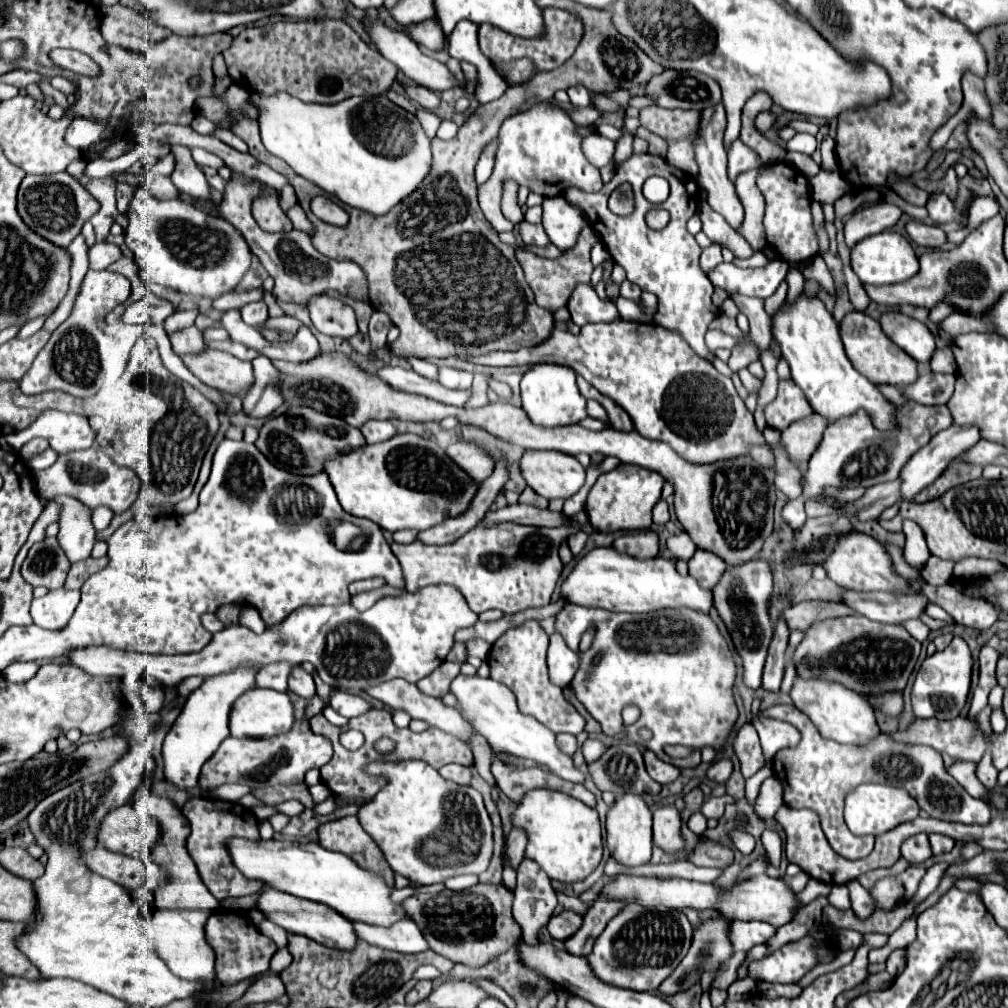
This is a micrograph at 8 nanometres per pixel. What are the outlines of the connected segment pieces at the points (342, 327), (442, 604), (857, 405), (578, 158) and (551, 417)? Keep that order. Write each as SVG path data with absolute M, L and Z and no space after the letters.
M326 294L312 296L308 300L308 310L314 328L322 334L340 338L352 338L358 334L354 310L338 298L330 298Z
M436 584L436 586L420 588L414 594L404 590L400 596L384 596L372 608L364 612L356 610L350 602L336 604L336 606L302 606L302 608L296 608L276 628L266 628L264 634L254 634L244 626L228 626L226 630L214 634L212 642L202 652L194 652L194 654L154 656L154 654L122 652L122 650L110 650L110 648L84 648L84 650L74 652L70 660L92 676L114 676L114 678L152 676L158 682L164 682L166 686L176 686L188 676L206 678L214 674L224 674L246 662L258 662L262 666L276 662L276 660L288 660L294 664L310 662L316 668L318 676L328 686L340 688L346 692L360 692L366 686L374 686L374 684L394 680L394 678L404 678L408 682L422 680L446 660L448 652L454 646L456 630L474 626L476 622L478 622L478 616L468 608L468 604L464 602L464 596L454 586Z
M802 294L792 306L784 304L784 308L772 318L772 334L780 342L782 356L790 364L792 380L802 388L816 414L824 416L828 422L838 422L840 418L852 416L856 410L864 410L878 430L894 432L900 428L894 406L874 382L852 366L840 340L840 326L820 298L806 298Z
M538 102L526 112L514 114L504 120L496 140L496 164L494 172L478 188L478 202L486 216L486 220L492 224L498 232L512 232L514 224L504 218L501 210L502 192L504 182L514 180L516 184L528 186L532 192L538 192L542 196L556 196L562 194L566 188L576 186L586 192L598 192L602 188L600 170L584 158L582 152L582 140L584 136L578 132L580 124L576 124L566 110L560 106L550 106L546 102Z
M536 364L536 366L532 366L522 376L520 398L522 398L524 412L528 414L528 418L536 426L554 428L554 426L578 424L586 416L586 400L578 392L576 374L568 366L558 366L558 364Z

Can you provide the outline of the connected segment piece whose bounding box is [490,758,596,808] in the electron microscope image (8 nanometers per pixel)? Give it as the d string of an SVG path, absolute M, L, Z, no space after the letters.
M498 758L492 760L490 770L496 778L496 786L514 802L518 802L532 788L550 788L550 790L564 792L572 798L578 798L590 808L596 808L596 796L590 790L586 790L582 784L566 782L566 780L546 772L546 770L510 766L508 762L502 762Z

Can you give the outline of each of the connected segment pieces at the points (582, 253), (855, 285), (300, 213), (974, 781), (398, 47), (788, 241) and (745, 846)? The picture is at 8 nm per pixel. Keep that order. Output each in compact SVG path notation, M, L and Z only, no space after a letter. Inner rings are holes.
M586 226L578 238L578 244L564 252L558 260L546 260L546 258L540 258L524 248L520 248L516 252L516 258L518 262L522 264L524 268L524 274L526 274L526 280L530 284L530 288L534 290L536 294L536 302L548 310L558 310L560 306L566 306L572 290L578 286L578 284L590 284L590 276L592 276L592 262L590 262L590 248L594 246L594 242L598 242L598 236L596 232L592 230L592 226Z
M844 264L842 266L842 272L844 272L844 278L846 278L846 286L848 286L848 294L850 294L850 300L854 304L856 310L864 310L868 304L870 304L870 298L862 286L862 282L858 282L858 276L854 274L854 270Z
M296 204L296 206L292 206L290 210L288 210L288 218L290 218L290 222L292 222L292 226L296 228L296 230L302 230L302 232L308 232L310 230L310 226L308 226L308 218L306 218L306 214L304 214L304 210L302 210L302 206L300 204Z
M954 762L950 768L948 768L948 772L956 778L956 782L966 790L966 792L970 792L974 798L978 798L978 800L984 800L984 796L986 796L986 788L978 782L978 778L974 776L974 772L972 772L972 768L968 766L968 762Z
M370 8L370 10L366 12L366 16L372 18L372 26L370 26L370 30L368 30L368 36L370 36L372 42L378 46L380 54L382 54L386 60L390 60L392 64L396 64L398 70L402 70L408 78L416 80L418 84L422 84L424 88L430 88L430 90L434 90L434 92L442 92L442 90L450 90L450 88L460 88L460 86L462 86L462 84L452 76L452 72L446 68L446 64L442 64L442 62L438 62L438 60L428 58L426 54L422 54L420 48L418 48L418 44L416 44L410 36L406 36L406 34L402 34L402 32L398 32L398 30L388 28L388 26L378 18L378 14L376 14L374 8Z
M772 164L768 166L766 172L758 176L758 188L766 198L764 228L766 228L768 246L776 248L780 260L788 264L808 262L818 252L818 240L812 228L810 186L806 176L788 164Z
M734 828L730 832L732 844L742 852L742 854L750 854L754 850L754 838L744 830L744 828Z

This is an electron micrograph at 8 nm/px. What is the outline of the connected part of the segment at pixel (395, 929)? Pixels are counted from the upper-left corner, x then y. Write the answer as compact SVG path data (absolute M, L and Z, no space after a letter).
M400 920L400 922L392 924L390 928L354 922L354 930L360 940L366 940L372 946L380 946L380 948L394 950L394 952L418 954L418 952L424 952L430 948L424 934L412 920Z

